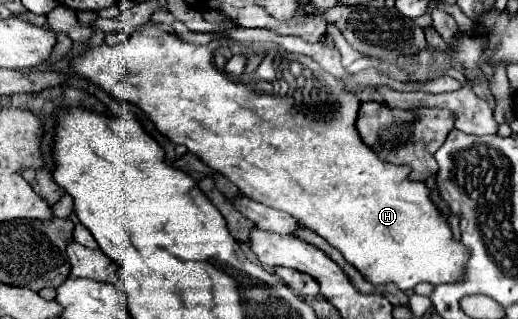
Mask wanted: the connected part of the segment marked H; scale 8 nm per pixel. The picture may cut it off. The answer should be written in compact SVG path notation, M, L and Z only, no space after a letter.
M149 22L136 30L133 36L121 44L121 46L99 46L99 48L89 48L87 52L83 52L75 62L75 72L79 76L85 76L89 78L93 84L101 86L105 92L121 98L121 100L127 100L127 102L133 102L135 106L139 106L149 118L151 122L157 126L157 130L167 136L171 142L175 144L183 144L187 146L195 156L199 156L209 168L213 170L219 170L223 176L227 176L247 198L255 200L255 202L261 202L269 208L275 208L275 210L283 210L287 214L291 214L293 218L299 220L299 224L303 228L309 228L313 232L317 232L319 236L323 236L331 246L339 248L341 254L371 282L371 284L389 284L393 282L399 290L413 290L417 284L421 282L429 282L433 286L437 284L453 284L453 282L459 282L463 280L463 272L465 272L465 264L469 260L469 248L465 248L465 244L461 244L459 240L453 238L451 234L451 228L449 228L449 222L447 222L447 216L443 216L439 212L439 208L435 206L435 202L431 200L431 190L423 184L423 182L411 182L409 180L409 168L401 168L401 166L393 166L389 162L383 162L377 158L377 154L363 144L361 136L357 136L357 128L355 128L355 120L357 120L357 110L359 110L359 96L353 94L353 92L347 92L343 86L341 90L339 88L333 88L329 90L329 102L337 102L335 104L335 110L329 112L329 116L325 120L321 118L315 118L315 112L313 110L307 110L307 108L301 108L295 104L295 98L293 96L281 96L281 94L265 94L265 92L255 92L251 88L247 88L245 84L237 84L237 82L231 82L225 72L223 72L223 62L219 62L215 56L219 52L219 42L211 42L207 46L195 46L195 44L187 44L183 42L181 38L177 36L171 36L164 32L160 32L157 25Z

